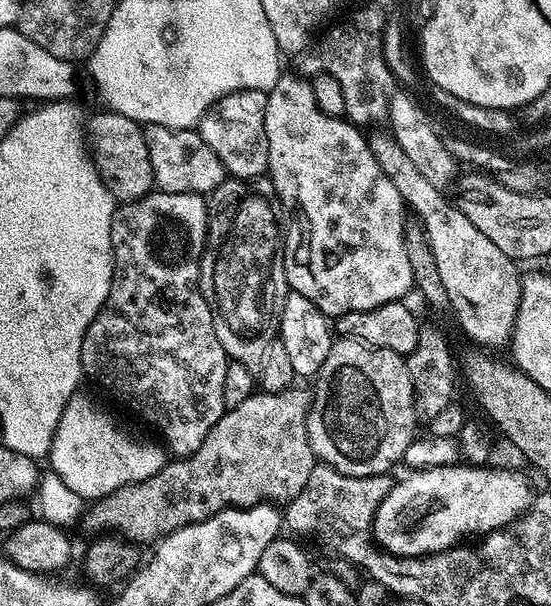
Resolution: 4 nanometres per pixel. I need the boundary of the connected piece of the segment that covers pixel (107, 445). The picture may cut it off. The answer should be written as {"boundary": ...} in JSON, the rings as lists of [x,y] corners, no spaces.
{"boundary":[[[77,394],[70,398],[70,402],[66,402],[62,418],[54,430],[50,468],[58,474],[58,478],[62,478],[62,482],[66,482],[66,486],[70,486],[70,490],[74,490],[74,494],[81,496],[86,502],[95,502],[122,486],[142,482],[158,474],[158,470],[162,470],[165,466],[166,452],[159,443],[156,444],[151,444],[148,440],[135,440],[130,433],[123,432],[116,425],[115,418],[106,409],[99,408],[90,397]]]}

